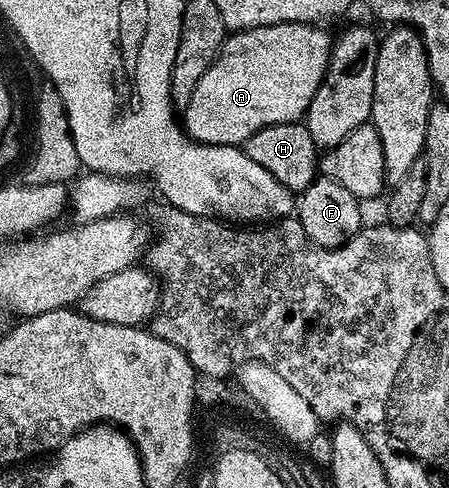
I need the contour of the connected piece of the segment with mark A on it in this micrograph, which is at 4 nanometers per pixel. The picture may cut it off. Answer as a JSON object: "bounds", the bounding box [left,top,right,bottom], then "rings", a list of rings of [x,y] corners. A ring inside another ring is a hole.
{"bounds":[181,24,333,146],"rings":[[[274,24],[232,31],[224,40],[217,59],[197,81],[193,98],[189,98],[189,106],[181,110],[184,132],[199,144],[241,146],[265,126],[302,121],[309,110],[309,102],[313,102],[313,94],[317,94],[323,75],[327,73],[333,36],[325,29],[315,24]]]}

